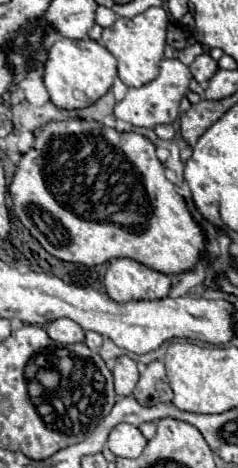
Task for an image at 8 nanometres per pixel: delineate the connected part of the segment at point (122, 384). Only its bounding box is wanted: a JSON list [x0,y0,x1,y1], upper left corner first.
[112,356,138,396]

